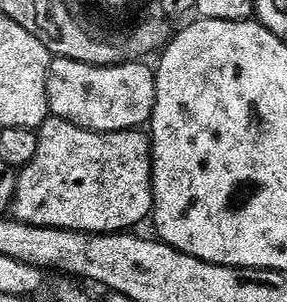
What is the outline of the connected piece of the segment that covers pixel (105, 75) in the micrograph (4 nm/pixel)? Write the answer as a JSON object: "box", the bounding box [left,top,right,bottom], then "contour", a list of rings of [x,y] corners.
{"box":[46,57,156,133],"contour":[[[57,57],[48,68],[46,79],[48,112],[95,133],[117,133],[140,129],[152,119],[156,102],[156,74],[148,65],[87,65]]]}

